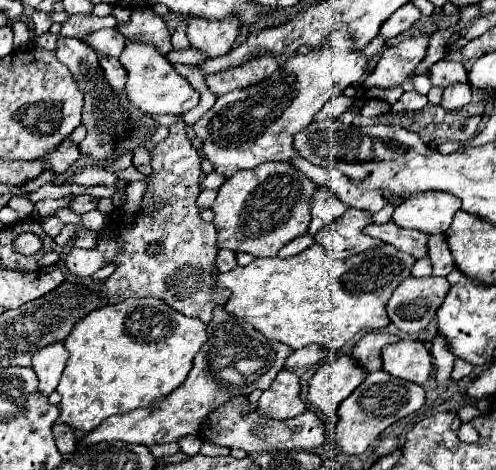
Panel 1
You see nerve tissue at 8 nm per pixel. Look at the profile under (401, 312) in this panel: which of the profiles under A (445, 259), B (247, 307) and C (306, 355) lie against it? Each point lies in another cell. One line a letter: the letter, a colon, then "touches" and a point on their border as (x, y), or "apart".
A: touches (440, 275)
B: touches (390, 297)
C: apart

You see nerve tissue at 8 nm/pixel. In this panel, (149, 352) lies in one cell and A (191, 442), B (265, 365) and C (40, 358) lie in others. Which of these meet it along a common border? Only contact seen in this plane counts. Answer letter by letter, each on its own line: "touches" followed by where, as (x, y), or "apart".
A: apart
B: touches (160, 397)
C: touches (65, 364)

